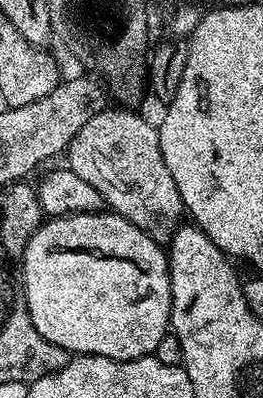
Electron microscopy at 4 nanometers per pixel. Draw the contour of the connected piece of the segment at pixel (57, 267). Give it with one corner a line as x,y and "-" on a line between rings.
69,214
66,218
42,221
25,245
21,280
31,324
35,324
43,340
59,344
70,355
94,354
130,362
133,358
152,355
159,340
170,333
171,280
166,251
136,224
118,214

